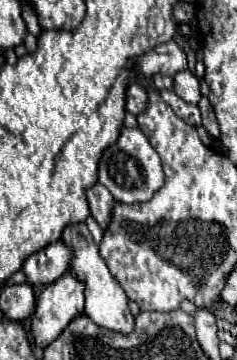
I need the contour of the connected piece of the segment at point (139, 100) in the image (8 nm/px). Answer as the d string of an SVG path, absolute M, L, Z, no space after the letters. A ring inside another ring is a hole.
M132 82L126 92L126 110L132 114L142 114L142 110L146 110L146 102L148 102L148 90L138 82Z

